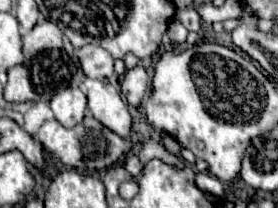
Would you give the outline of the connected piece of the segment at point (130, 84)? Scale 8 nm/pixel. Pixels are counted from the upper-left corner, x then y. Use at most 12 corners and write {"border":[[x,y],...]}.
{"border":[[134,66],[120,80],[128,104],[138,106],[148,90],[150,76]]}

